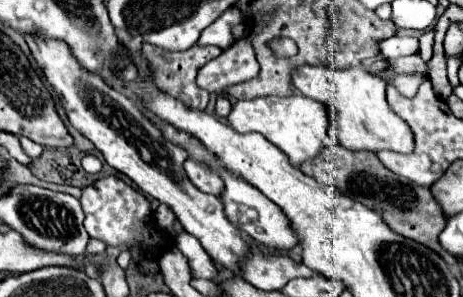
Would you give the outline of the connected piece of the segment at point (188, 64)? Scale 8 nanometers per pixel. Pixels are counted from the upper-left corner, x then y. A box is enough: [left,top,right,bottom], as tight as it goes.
[143,44,221,110]

